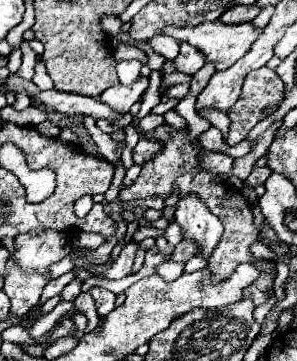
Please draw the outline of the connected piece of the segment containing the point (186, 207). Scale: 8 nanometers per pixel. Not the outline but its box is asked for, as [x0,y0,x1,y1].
[176,195,222,259]

